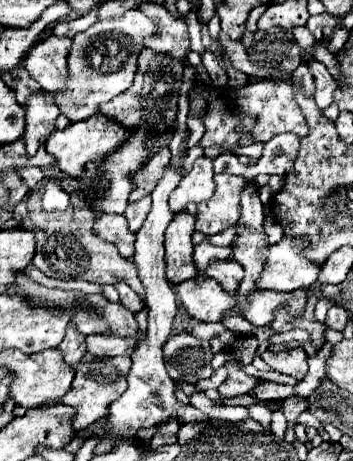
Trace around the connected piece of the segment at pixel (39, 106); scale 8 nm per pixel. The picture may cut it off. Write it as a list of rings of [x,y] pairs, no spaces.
[[[53,93],[43,95],[31,95],[25,105],[27,119],[29,119],[29,131],[25,131],[25,145],[27,155],[33,157],[41,145],[41,141],[47,139],[55,131],[55,119],[59,117],[59,109],[53,101]]]

